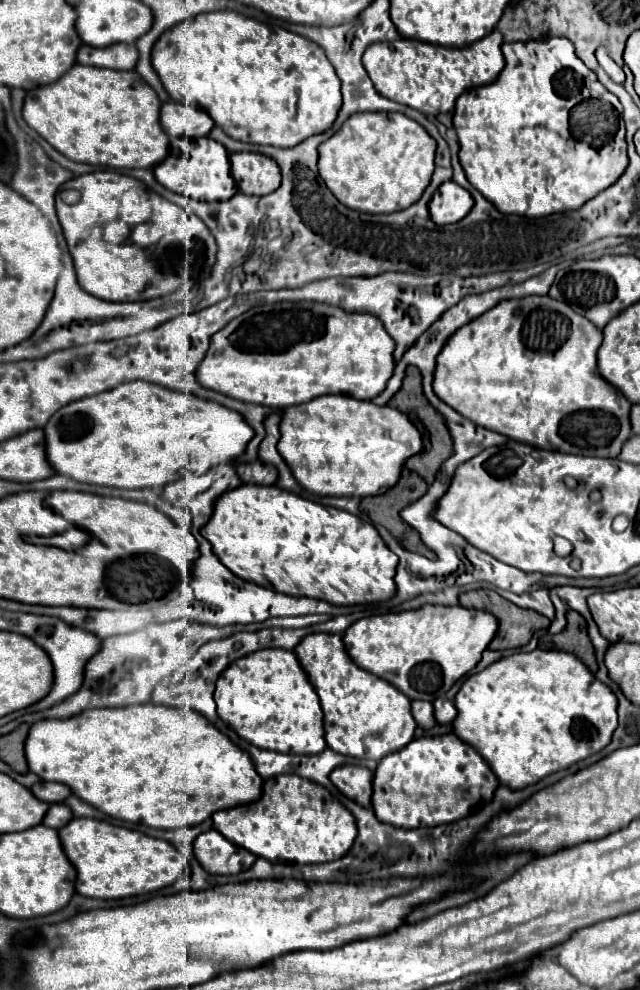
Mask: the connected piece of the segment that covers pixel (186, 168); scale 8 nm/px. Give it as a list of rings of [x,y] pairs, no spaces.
[[[210,137],[190,139],[188,151],[182,151],[180,147],[172,145],[168,157],[154,167],[154,175],[156,175],[158,183],[164,185],[166,189],[170,189],[174,193],[182,193],[192,199],[198,199],[198,201],[228,199],[238,191],[238,187],[230,175],[228,155],[230,155],[228,149]]]

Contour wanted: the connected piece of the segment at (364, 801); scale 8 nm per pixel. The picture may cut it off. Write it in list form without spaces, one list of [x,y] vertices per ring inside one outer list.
[[[344,765],[344,767],[332,771],[330,781],[348,799],[360,803],[362,807],[370,807],[370,797],[372,797],[372,771],[368,771],[366,767]]]

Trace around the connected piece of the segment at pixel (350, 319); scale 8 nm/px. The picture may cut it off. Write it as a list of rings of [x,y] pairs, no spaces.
[[[280,301],[252,307],[220,329],[212,337],[210,349],[198,367],[198,381],[228,397],[276,409],[308,403],[330,393],[372,401],[386,389],[386,383],[394,373],[394,349],[396,343],[386,333],[382,321],[370,313],[346,313],[340,307],[316,301]]]

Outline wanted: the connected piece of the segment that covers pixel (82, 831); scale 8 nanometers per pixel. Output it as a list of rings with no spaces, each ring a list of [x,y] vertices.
[[[72,819],[60,831],[68,861],[76,867],[76,893],[94,899],[122,899],[172,885],[186,869],[186,857],[168,841],[98,819]]]

